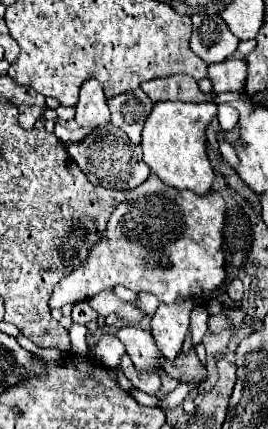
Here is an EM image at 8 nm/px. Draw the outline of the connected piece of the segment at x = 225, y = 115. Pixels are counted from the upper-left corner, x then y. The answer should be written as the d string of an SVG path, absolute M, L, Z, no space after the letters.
M219 105L219 115L217 115L217 119L219 119L221 129L223 129L223 131L229 131L229 129L233 129L233 127L237 125L239 113L237 113L237 109L231 107L231 105Z

